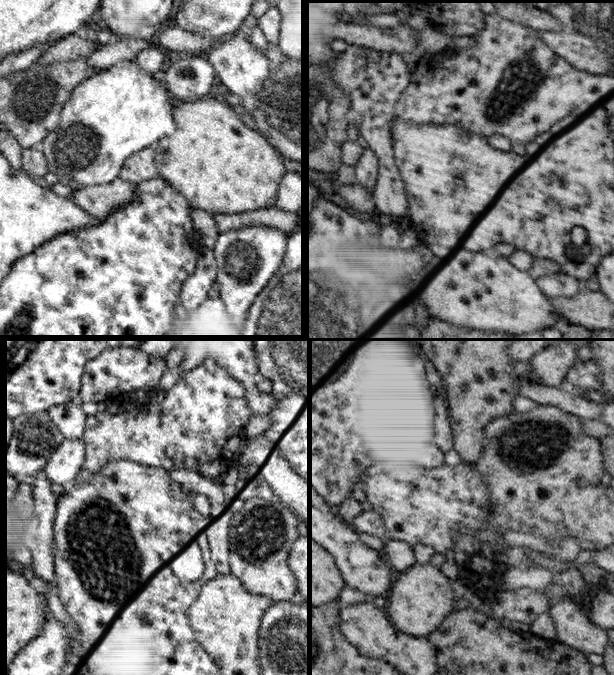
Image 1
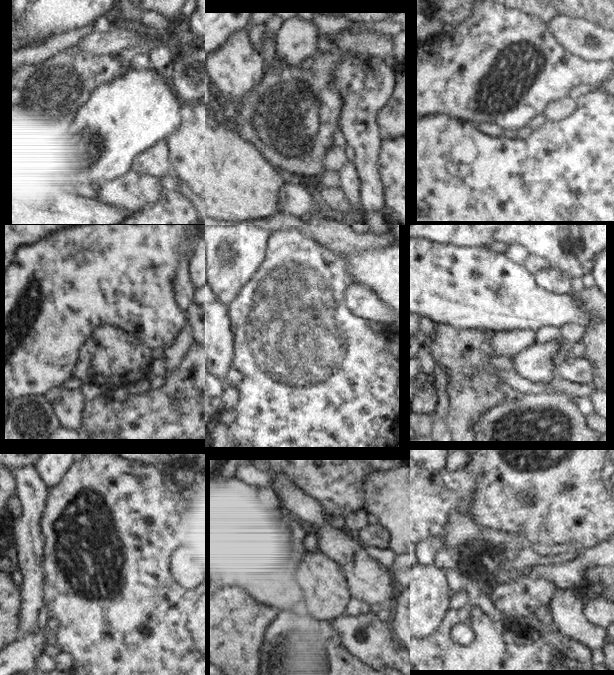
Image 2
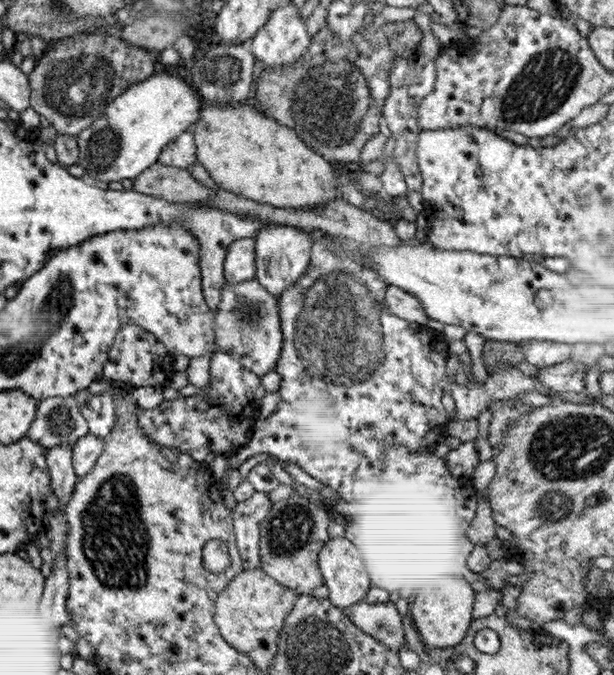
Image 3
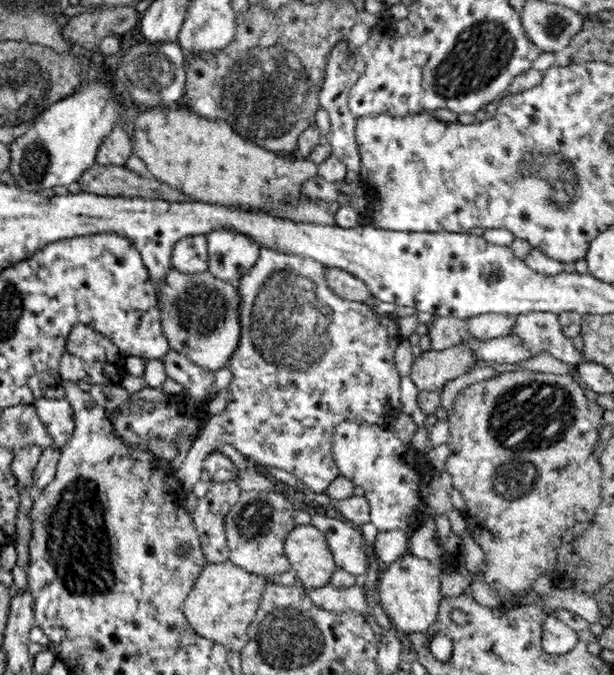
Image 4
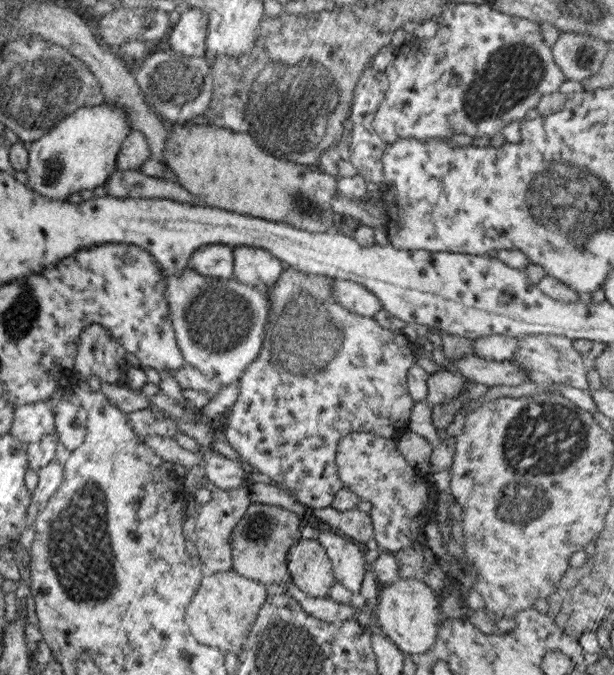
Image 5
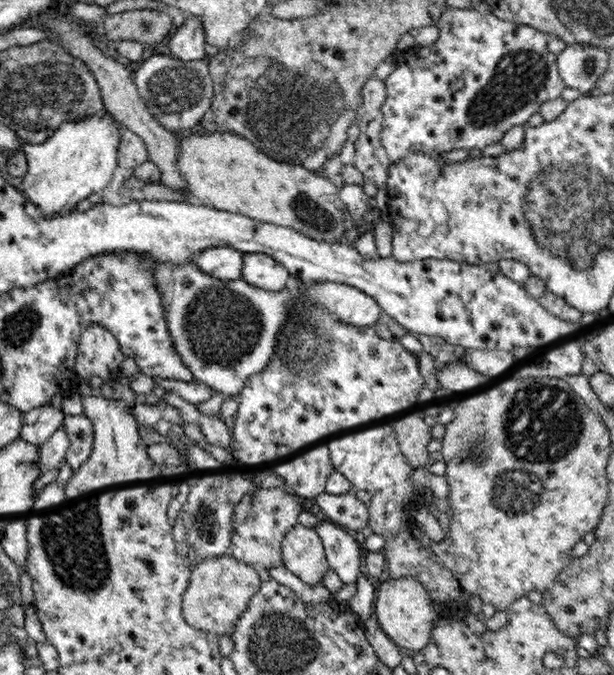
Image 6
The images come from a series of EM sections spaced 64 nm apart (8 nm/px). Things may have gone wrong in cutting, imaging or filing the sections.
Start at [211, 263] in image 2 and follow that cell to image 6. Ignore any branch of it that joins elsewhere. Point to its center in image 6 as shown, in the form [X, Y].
[265, 273]

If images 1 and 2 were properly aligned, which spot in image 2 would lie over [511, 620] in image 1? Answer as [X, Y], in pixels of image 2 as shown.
[511, 615]

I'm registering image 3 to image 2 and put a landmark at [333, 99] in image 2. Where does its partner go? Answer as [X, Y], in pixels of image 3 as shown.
[378, 85]

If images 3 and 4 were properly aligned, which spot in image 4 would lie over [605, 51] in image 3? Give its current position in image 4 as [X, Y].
[535, 20]

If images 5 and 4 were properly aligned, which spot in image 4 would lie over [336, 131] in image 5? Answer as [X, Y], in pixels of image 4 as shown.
[311, 116]

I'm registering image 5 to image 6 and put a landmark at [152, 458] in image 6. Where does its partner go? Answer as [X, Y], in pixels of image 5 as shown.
[147, 444]

